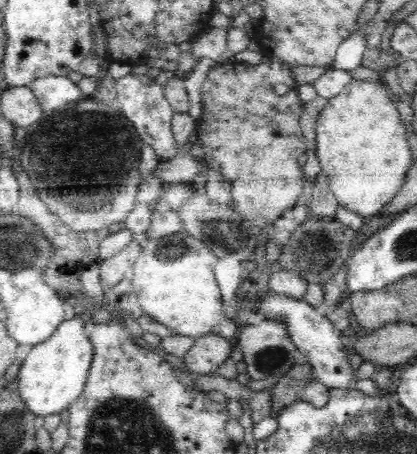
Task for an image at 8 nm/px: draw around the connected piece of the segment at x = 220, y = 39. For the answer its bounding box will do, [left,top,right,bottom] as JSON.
[189,27,234,63]

